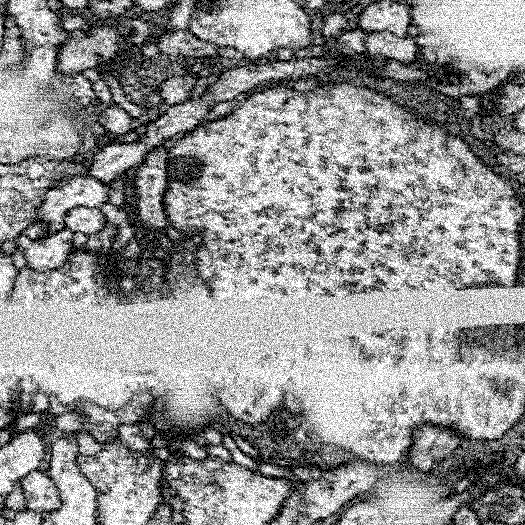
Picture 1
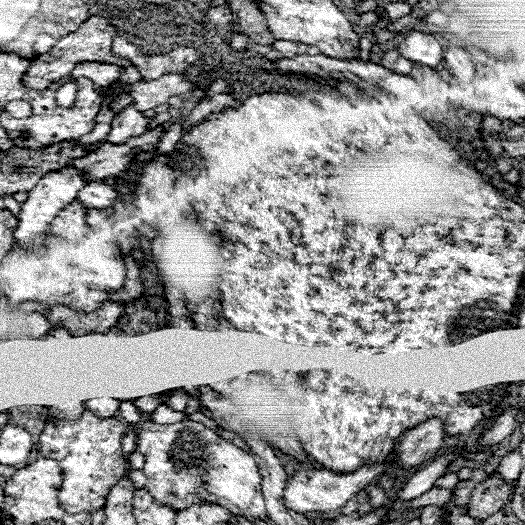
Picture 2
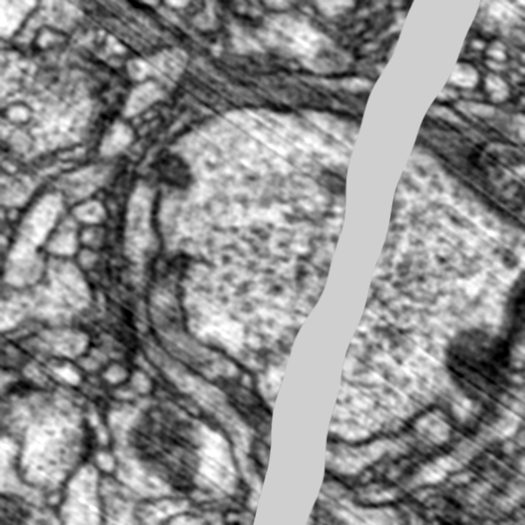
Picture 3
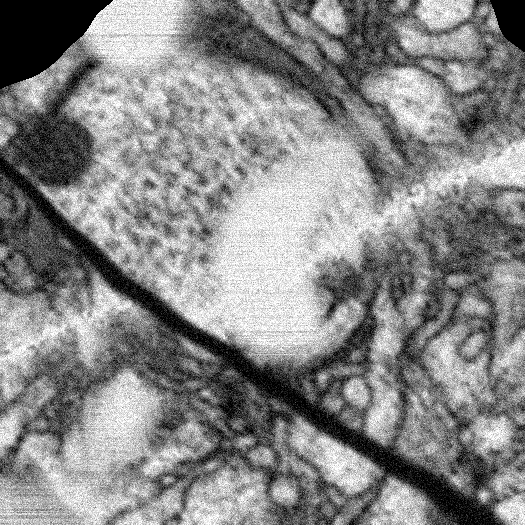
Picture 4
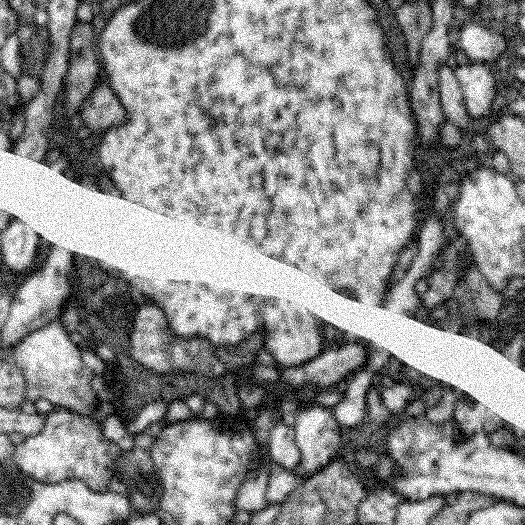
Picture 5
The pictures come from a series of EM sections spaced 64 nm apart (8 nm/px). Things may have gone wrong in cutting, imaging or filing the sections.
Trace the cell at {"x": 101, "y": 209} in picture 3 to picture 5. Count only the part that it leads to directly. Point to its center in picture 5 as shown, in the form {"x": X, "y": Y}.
{"x": 283, "y": 450}

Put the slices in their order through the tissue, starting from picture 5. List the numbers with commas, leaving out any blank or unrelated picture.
5, 1, 4, 2, 3

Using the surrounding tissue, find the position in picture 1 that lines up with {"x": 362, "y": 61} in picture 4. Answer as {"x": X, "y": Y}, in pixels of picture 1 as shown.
{"x": 332, "y": 28}

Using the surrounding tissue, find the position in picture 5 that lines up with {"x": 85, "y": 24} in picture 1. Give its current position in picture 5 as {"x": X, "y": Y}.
{"x": 497, "y": 423}

